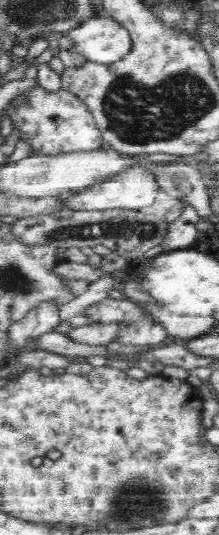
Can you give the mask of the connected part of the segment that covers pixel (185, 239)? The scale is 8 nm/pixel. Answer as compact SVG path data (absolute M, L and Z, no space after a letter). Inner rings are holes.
M186 203L186 206L178 219L167 224L166 235L159 240L162 250L173 251L190 247L196 240L198 234L198 222L201 216L194 208Z

